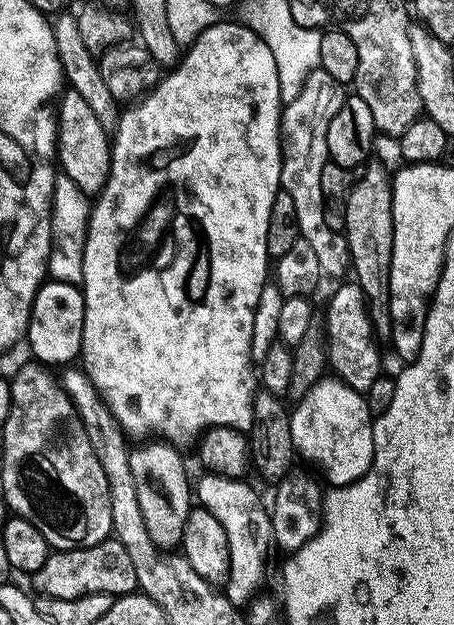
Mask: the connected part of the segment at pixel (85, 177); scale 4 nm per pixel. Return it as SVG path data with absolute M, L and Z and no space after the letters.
M71 89L65 90L59 96L54 107L54 114L58 124L56 128L56 158L59 170L66 177L70 177L70 181L74 181L74 185L78 185L78 189L82 189L85 195L89 197L99 195L106 183L112 160L109 128L104 127L102 121L98 121L98 117L94 117L94 109L90 109L90 104L79 93Z

